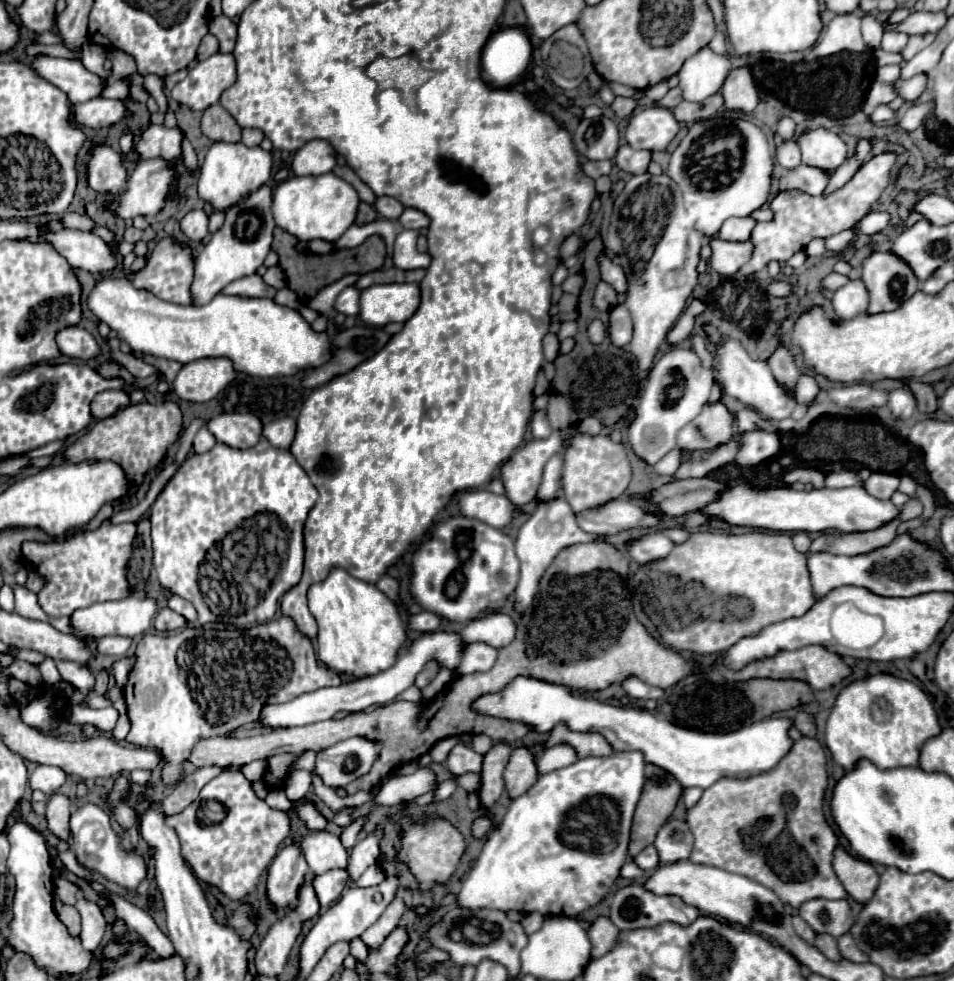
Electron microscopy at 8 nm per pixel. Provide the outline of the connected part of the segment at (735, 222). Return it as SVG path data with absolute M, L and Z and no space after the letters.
M742 217L742 219L726 219L724 225L718 231L718 237L724 241L748 241L750 239L750 229L756 225L752 217Z

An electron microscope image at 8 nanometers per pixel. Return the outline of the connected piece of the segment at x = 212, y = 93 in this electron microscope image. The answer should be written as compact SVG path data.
M216 53L188 71L188 77L172 89L170 97L192 111L204 111L218 103L224 89L236 81L232 53Z

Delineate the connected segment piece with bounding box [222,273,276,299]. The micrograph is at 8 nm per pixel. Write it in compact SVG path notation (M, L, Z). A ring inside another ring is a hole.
M254 273L254 275L248 275L248 277L236 279L228 287L224 287L222 293L224 295L238 295L238 297L266 297L266 299L272 299L276 295L276 289L266 285L264 279Z

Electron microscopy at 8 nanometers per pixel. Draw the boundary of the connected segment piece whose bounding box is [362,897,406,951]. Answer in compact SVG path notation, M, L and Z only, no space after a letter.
M396 897L396 899L388 905L388 909L380 915L380 919L378 919L372 927L368 927L368 929L364 931L362 941L366 943L366 947L372 949L372 951L378 951L378 949L382 947L384 939L394 931L394 927L398 925L398 919L400 919L404 913L406 913L406 905L404 905L402 897Z

